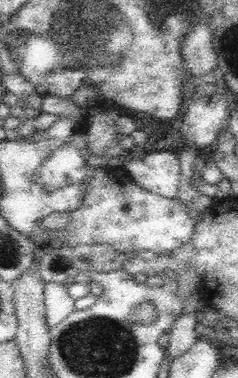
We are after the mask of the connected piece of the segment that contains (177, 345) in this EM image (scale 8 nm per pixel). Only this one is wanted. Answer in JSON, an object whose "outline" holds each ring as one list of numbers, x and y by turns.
{"outline":[[196,312,182,313,170,327,169,345,165,354,170,358,182,356,201,336,196,331]]}

